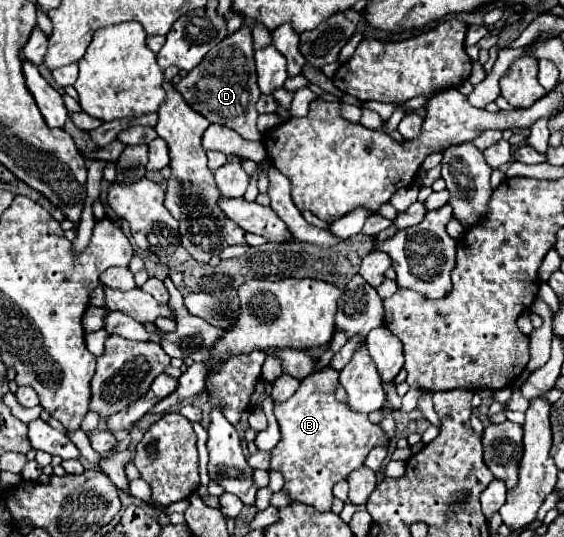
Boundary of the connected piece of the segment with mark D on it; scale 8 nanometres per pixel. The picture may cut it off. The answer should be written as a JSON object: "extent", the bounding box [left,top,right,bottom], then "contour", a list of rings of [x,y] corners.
{"extent":[176,27,262,141],"contour":[[[242,27],[234,35],[226,37],[222,43],[212,47],[212,51],[202,59],[202,63],[188,73],[188,77],[176,83],[176,91],[188,101],[188,105],[204,115],[210,123],[226,125],[242,139],[258,141],[262,139],[260,131],[256,129],[256,101],[260,97],[260,89],[256,85],[256,67],[254,67],[254,49],[252,49],[252,35],[248,27]]]}

